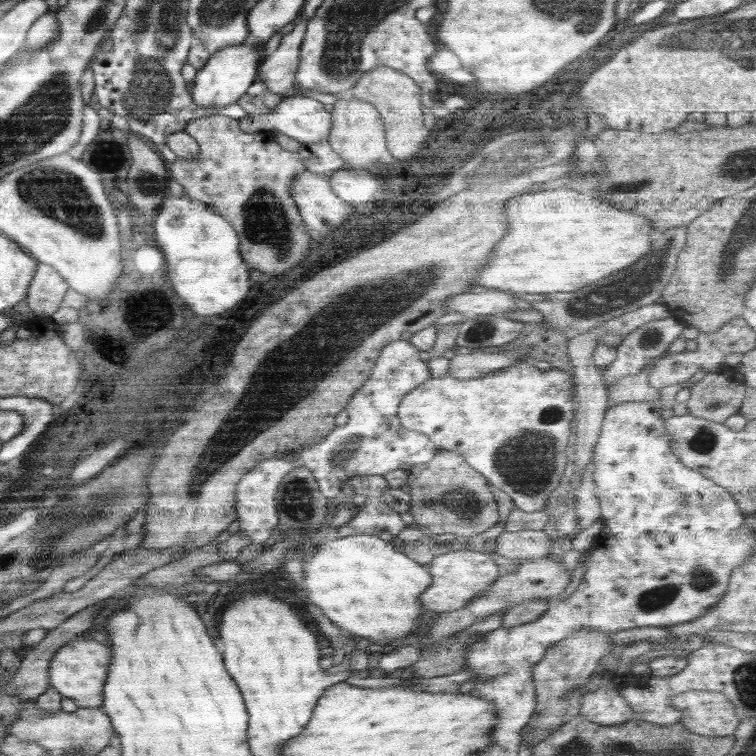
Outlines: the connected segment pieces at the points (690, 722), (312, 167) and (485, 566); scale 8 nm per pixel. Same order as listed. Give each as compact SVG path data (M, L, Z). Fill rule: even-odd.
M690 691L670 701L681 710L684 728L700 736L730 736L741 721L734 705L721 693Z
M327 140L312 144L312 146L302 144L302 148L298 150L297 154L302 158L309 172L327 175L344 168L342 158L332 151Z
M470 549L448 551L436 555L426 564L431 576L431 585L419 596L419 601L426 610L436 613L455 611L465 607L471 598L479 595L487 586L490 586L501 573L489 553L476 552Z

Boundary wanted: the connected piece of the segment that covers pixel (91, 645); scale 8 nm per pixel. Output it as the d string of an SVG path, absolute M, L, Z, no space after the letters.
M78 635L64 644L49 663L49 685L60 694L61 698L72 699L82 708L101 708L104 702L104 682L112 662L112 651L93 639Z

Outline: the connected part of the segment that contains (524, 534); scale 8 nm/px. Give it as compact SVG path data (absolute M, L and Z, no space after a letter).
M524 529L513 533L504 530L496 537L495 551L512 559L543 557L550 552L550 537L543 530Z

